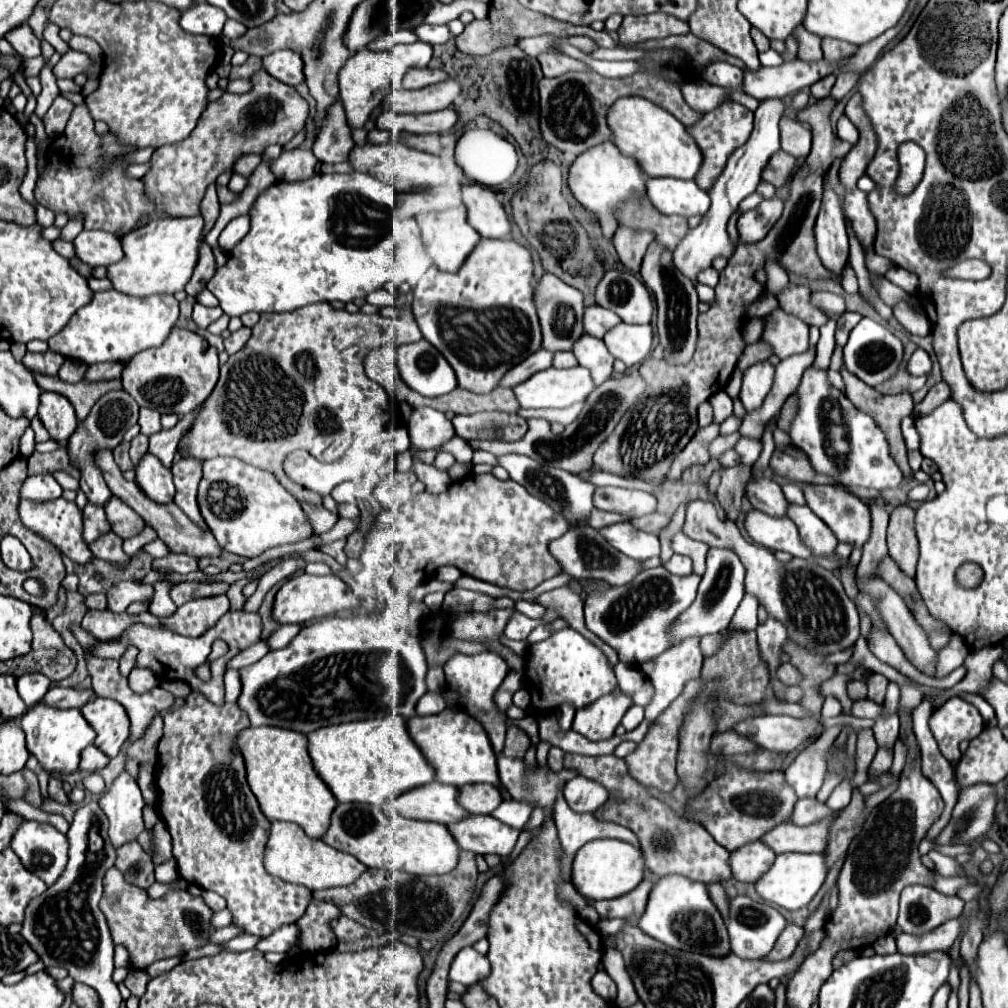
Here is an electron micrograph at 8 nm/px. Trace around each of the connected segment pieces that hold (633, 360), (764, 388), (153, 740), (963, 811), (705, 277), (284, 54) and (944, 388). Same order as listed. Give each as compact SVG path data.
M620 323L608 335L604 335L604 343L608 351L626 363L626 367L644 363L652 353L652 325L628 325Z
M760 361L744 371L744 381L740 389L740 399L747 411L758 409L768 395L774 381L774 365L770 361Z
M156 715L156 721L152 721L148 731L144 733L144 739L138 739L136 743L126 747L126 755L134 757L140 765L150 763L152 767L156 767L158 743L160 743L162 735L164 735L164 721L162 721L160 715Z
M976 783L966 787L958 797L958 803L952 811L950 823L944 831L936 837L936 841L922 841L920 855L926 855L934 845L948 845L948 843L970 843L982 837L994 821L994 805L996 805L996 791L988 783Z
M708 267L708 269L700 271L696 279L698 279L698 283L704 283L708 287L716 287L718 285L718 277L720 277L720 273L714 267Z
M276 51L262 59L264 69L286 85L300 85L304 83L304 61L294 51Z
M942 381L942 383L936 383L936 385L928 391L928 395L924 397L922 403L914 405L914 413L916 413L916 415L928 413L932 407L936 407L936 403L942 403L942 401L948 399L948 397L950 397L950 387L948 387L944 381Z

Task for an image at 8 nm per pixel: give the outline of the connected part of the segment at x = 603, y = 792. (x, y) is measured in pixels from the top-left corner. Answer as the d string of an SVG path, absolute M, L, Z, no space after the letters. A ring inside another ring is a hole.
M578 775L564 785L564 797L574 811L594 813L608 799L608 789L594 779Z

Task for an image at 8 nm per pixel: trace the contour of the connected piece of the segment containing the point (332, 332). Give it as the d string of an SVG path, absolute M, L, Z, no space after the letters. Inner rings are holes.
M314 303L290 313L262 313L260 321L252 327L250 341L220 367L218 385L202 403L192 427L184 431L178 447L198 459L226 455L272 471L297 499L320 507L322 495L293 482L284 473L284 459L288 453L304 449L312 457L330 463L354 443L370 443L392 425L406 427L399 419L397 398L390 399L384 387L364 373L366 353L390 343L396 343L394 319L386 319L380 313L348 313L330 307L330 303Z

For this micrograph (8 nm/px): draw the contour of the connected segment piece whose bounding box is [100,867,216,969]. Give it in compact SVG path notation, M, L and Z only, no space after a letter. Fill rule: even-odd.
M112 867L104 877L104 895L100 901L114 943L126 945L130 953L130 965L134 969L146 969L158 959L180 957L190 949L204 947L210 943L210 935L216 931L212 925L214 911L204 903L202 897L194 897L188 891L172 891L160 899L148 897L136 885L126 883L126 879Z

